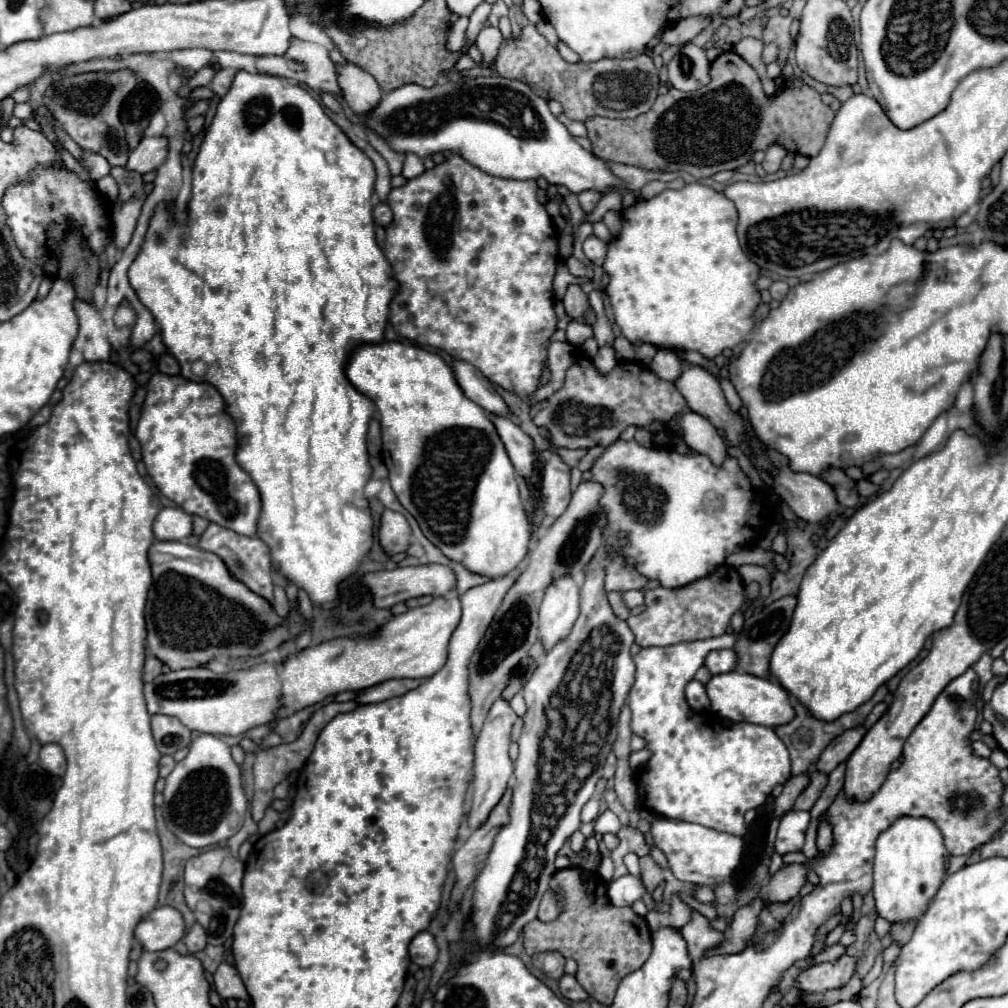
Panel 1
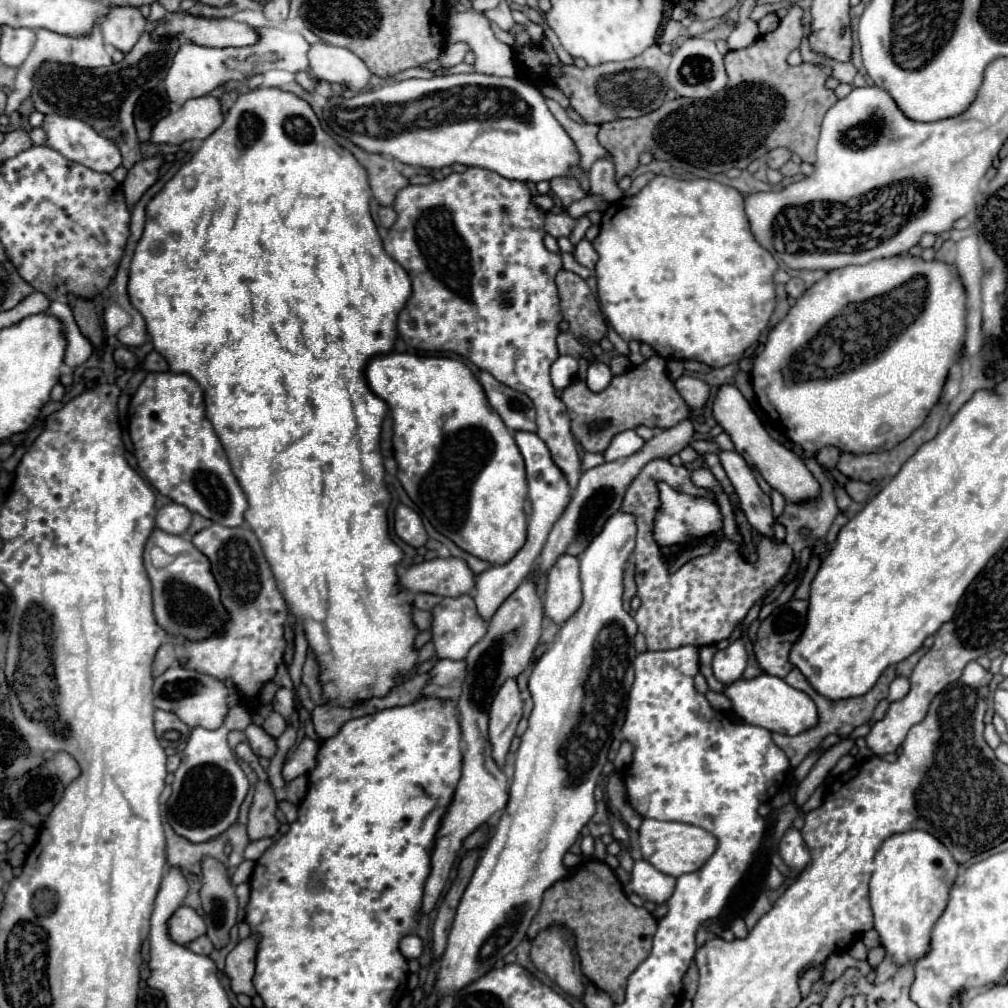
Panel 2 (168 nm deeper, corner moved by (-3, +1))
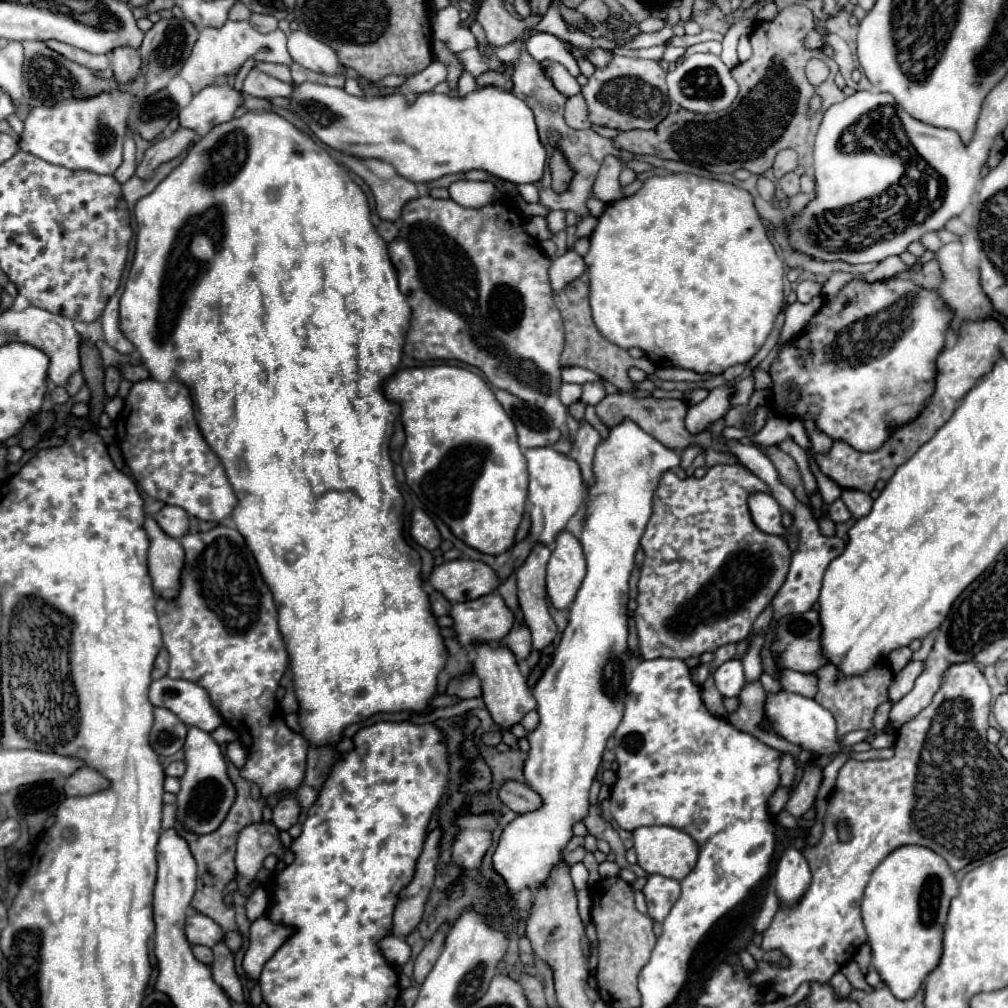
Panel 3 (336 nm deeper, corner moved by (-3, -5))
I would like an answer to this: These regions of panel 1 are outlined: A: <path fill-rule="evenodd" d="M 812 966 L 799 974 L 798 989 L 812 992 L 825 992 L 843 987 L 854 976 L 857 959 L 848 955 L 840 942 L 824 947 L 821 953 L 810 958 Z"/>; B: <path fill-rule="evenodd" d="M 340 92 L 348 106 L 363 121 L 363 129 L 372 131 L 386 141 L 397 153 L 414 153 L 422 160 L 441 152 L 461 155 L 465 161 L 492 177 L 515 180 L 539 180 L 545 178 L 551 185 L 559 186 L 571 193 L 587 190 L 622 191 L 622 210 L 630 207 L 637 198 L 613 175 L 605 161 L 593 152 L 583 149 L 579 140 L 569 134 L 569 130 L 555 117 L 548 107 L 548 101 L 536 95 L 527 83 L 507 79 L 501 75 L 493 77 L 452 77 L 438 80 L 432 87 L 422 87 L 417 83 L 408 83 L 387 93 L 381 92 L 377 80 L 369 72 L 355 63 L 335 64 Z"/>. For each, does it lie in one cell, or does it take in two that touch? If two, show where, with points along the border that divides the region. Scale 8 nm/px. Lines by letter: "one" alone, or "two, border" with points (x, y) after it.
A: two, border (845, 951), (834, 963), (823, 961), (813, 965)
B: two, border (384, 93), (374, 106), (359, 115)

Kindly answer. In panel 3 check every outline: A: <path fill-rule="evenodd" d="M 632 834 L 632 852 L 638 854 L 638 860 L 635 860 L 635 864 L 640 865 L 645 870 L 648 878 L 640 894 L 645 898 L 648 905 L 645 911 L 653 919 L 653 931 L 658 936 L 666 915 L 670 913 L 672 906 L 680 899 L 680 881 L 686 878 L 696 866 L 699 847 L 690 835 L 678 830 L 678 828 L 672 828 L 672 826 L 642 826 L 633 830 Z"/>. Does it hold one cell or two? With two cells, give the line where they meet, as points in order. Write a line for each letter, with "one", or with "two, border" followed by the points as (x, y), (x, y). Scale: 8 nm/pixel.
A: two, border (647, 875), (659, 873), (679, 881)

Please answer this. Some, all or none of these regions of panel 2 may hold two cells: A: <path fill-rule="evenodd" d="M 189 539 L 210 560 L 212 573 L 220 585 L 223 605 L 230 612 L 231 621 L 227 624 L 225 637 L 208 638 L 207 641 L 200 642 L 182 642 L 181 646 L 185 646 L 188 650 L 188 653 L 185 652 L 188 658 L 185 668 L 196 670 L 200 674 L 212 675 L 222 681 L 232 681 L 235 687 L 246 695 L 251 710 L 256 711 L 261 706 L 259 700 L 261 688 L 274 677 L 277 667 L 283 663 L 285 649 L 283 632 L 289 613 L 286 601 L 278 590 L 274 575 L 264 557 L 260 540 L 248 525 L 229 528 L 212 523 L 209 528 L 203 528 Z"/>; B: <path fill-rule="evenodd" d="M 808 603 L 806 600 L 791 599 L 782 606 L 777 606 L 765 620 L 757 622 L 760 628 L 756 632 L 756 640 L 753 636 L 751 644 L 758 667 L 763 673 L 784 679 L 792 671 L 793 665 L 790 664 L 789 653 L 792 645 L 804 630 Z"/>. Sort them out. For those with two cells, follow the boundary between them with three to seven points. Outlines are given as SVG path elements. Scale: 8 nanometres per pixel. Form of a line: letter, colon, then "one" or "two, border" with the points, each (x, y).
A: one
B: one

